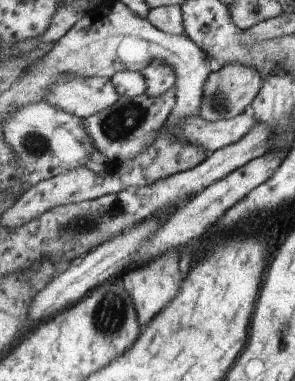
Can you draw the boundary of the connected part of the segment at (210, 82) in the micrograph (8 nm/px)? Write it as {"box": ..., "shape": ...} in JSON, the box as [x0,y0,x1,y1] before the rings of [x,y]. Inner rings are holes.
{"box":[200,63,264,121],"shape":[[[229,63],[218,70],[213,68],[204,88],[200,115],[208,121],[234,119],[236,116],[242,115],[245,108],[254,103],[259,91],[262,90],[263,80],[264,78],[257,68],[245,63]]]}

